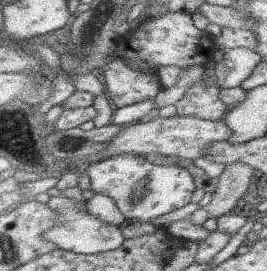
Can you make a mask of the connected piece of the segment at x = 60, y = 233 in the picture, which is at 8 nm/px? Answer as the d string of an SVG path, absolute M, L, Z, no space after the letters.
M65 195L58 197L46 197L46 202L53 210L59 211L57 225L49 231L45 231L43 236L58 244L60 248L77 254L99 254L106 251L116 251L127 240L118 225L105 223L103 220L90 215L85 203L70 199Z

